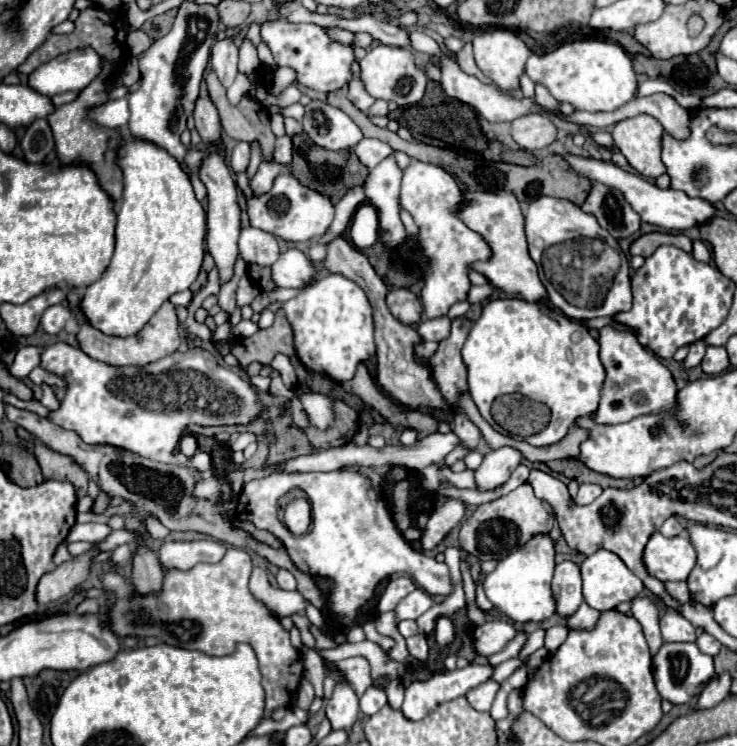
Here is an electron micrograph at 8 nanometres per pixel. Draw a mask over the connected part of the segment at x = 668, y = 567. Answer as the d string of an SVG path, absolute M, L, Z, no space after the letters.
M655 532L643 550L643 564L647 566L647 572L661 582L685 580L693 570L695 560L697 554L687 536L665 538Z

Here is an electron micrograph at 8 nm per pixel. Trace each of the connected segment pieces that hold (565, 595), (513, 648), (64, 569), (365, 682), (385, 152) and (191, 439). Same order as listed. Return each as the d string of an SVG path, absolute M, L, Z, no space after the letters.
M573 562L557 564L551 590L555 594L555 604L557 604L555 614L561 618L569 618L571 614L575 614L583 602L579 566Z
M519 630L517 634L515 634L515 638L499 652L499 654L495 654L495 656L491 656L491 658L487 658L489 660L489 664L501 664L501 662L505 662L505 660L509 660L509 658L515 658L515 656L519 656L519 652L521 652L521 648L525 646L525 642L527 642L527 632L523 632L523 630Z
M97 548L87 550L85 554L69 560L69 562L63 562L61 566L57 566L57 570L45 574L37 588L39 604L47 604L51 600L63 598L69 592L73 592L81 582L85 582L89 576L91 564L99 552L101 550L97 550Z
M355 656L349 660L341 660L335 664L337 672L343 674L351 686L355 688L357 696L363 696L363 692L371 686L371 674L369 674L369 662L363 656Z
M363 138L357 146L355 146L355 154L361 160L361 164L365 164L367 168L377 166L381 160L385 160L387 156L391 156L395 150L391 150L391 146L387 146L381 140L373 140L373 138Z
M183 436L181 438L181 442L179 442L179 450L185 454L185 456L193 456L195 454L195 450L197 450L197 440L195 440L195 436Z

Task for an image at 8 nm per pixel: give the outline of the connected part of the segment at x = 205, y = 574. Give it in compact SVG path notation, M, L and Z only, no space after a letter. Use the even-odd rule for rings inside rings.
M229 548L225 558L217 564L199 564L185 572L165 570L161 592L143 596L137 594L129 578L111 570L101 576L103 590L115 596L113 606L107 604L107 600L101 602L99 614L107 616L103 626L107 626L119 640L125 636L155 636L165 644L189 650L195 648L211 656L231 654L239 642L247 642L259 660L265 688L265 718L269 718L271 710L291 704L293 692L303 678L303 660L291 646L289 632L285 632L279 620L249 592L251 568L251 558L245 550ZM171 624L177 624L179 628L169 628Z

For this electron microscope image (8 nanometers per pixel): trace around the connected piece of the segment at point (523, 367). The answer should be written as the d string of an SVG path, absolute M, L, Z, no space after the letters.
M523 298L491 300L483 306L479 320L471 326L461 354L467 366L469 396L477 404L481 416L499 433L507 434L491 418L491 412L489 412L493 400L499 394L519 392L549 406L551 422L547 424L543 432L535 434L535 438L529 438L531 444L539 444L539 446L549 446L559 442L579 416L587 416L595 412L599 406L599 390L605 380L605 370L603 370L603 364L599 362L599 344L583 324L567 318L563 312L555 308L545 308L537 302L527 302Z

